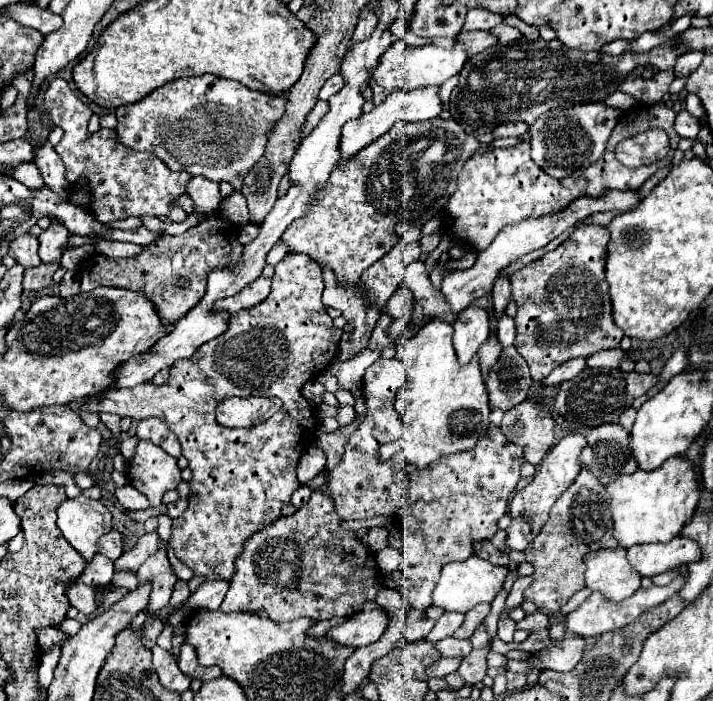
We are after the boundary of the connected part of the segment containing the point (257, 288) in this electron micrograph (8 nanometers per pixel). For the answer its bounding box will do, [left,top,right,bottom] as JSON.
[214,279,270,315]

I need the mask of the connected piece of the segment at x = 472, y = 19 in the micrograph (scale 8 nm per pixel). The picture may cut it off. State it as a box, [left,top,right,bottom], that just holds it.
[462,9,502,31]

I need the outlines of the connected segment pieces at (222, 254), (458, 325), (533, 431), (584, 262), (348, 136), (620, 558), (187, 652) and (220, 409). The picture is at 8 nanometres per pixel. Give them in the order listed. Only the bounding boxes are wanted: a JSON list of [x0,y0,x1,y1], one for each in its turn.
[[80,177,244,325],[454,307,488,365],[500,395,554,465],[510,227,624,381],[340,87,442,163],[584,549,640,601],[178,643,222,681],[216,397,278,427]]

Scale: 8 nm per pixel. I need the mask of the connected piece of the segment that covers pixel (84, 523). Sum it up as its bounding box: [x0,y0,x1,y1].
[58,495,112,561]

